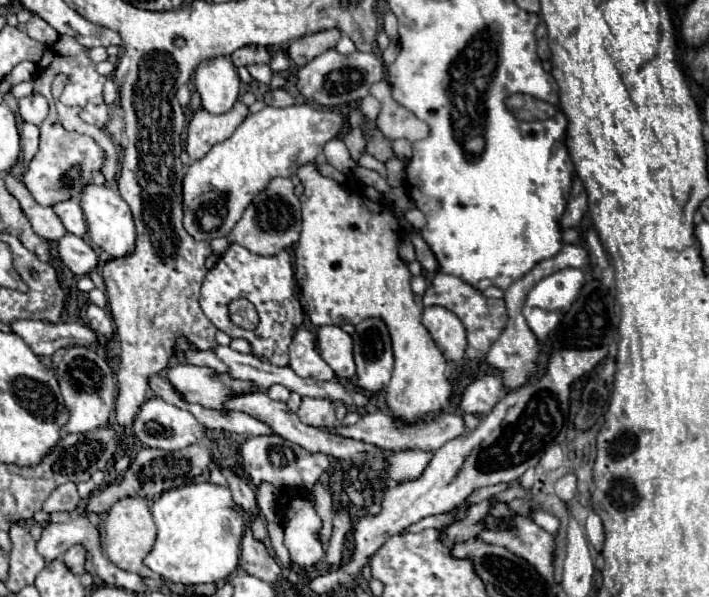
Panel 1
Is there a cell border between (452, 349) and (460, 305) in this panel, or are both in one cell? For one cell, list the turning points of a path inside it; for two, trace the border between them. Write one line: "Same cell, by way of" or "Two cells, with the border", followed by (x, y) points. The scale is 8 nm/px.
Two cells, with the border (422, 307), (445, 307), (445, 309), (455, 313), (465, 326), (469, 349)

